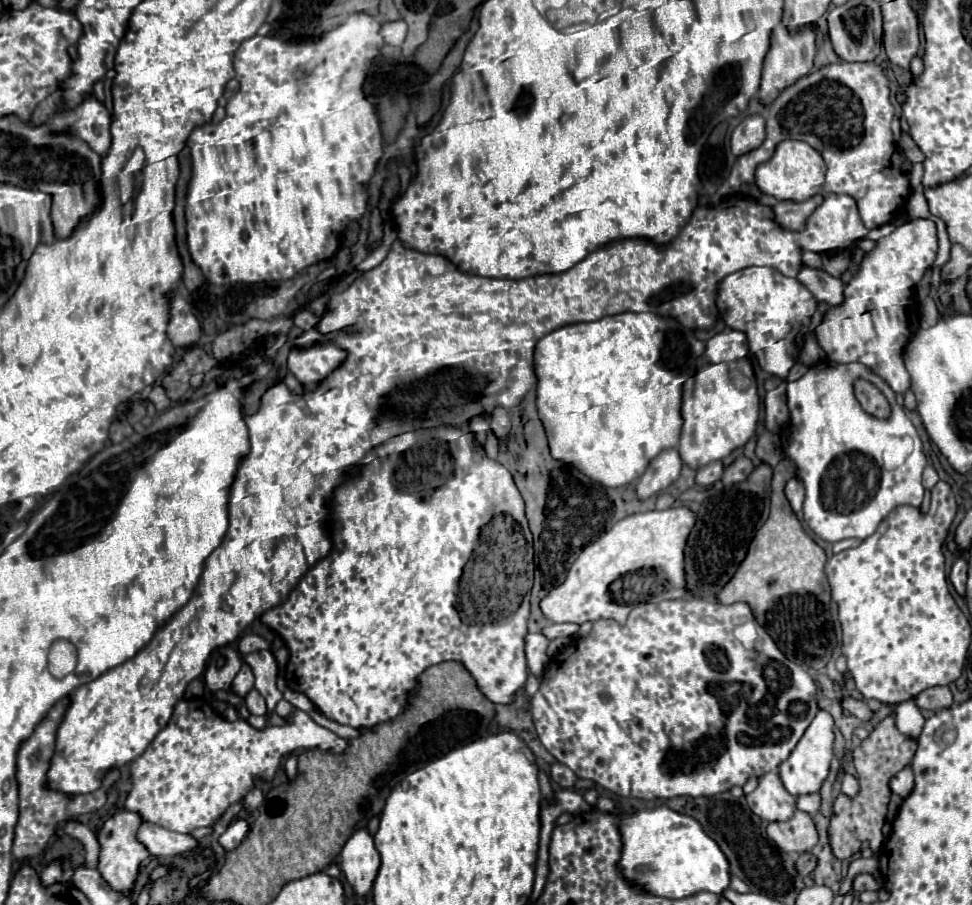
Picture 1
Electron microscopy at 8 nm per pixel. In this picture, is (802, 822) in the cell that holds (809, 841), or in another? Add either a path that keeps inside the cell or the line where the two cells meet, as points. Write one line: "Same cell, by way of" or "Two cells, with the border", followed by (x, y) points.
Same cell, by way of (801, 832)

